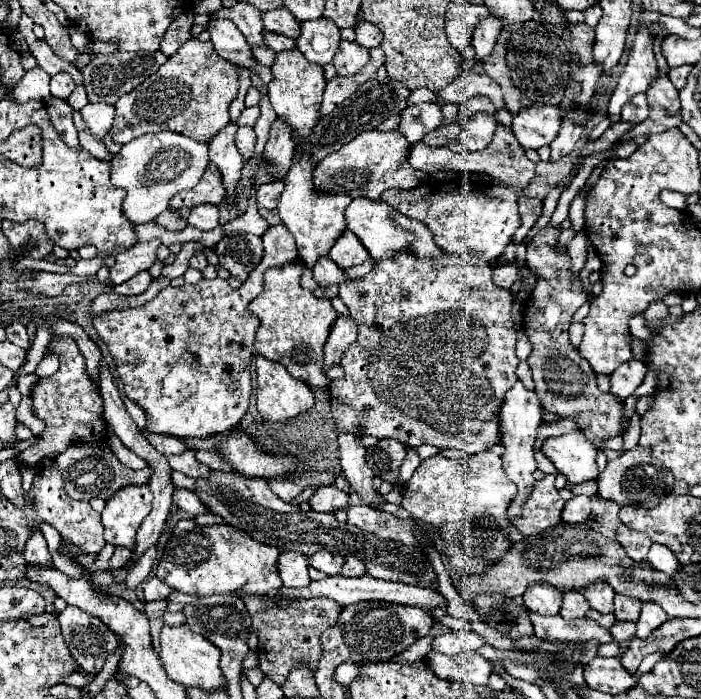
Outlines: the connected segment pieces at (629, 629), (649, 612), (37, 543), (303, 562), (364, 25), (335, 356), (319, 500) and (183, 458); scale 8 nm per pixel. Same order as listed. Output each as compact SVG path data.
M617 621L609 631L615 637L615 641L625 643L635 637L635 623L633 621Z
M643 603L641 615L637 619L637 637L647 639L651 635L651 631L655 631L667 619L669 617L665 615L665 611L661 607L657 607L657 603Z
M31 527L31 537L25 545L25 561L27 563L43 563L43 565L51 565L51 555L47 551L47 543L43 533L37 527Z
M285 551L279 555L279 575L285 587L305 587L311 579L307 573L309 561L305 555L297 555L295 551Z
M361 21L357 27L355 27L355 41L361 45L361 47L377 47L381 43L381 31L373 25L373 23L367 23L367 21Z
M339 315L331 325L327 343L325 343L325 367L339 365L341 353L357 339L357 323L347 315Z
M327 485L327 487L319 487L313 497L309 499L309 505L313 511L337 511L349 505L349 493L343 493L341 489L337 489L335 485Z
M187 449L181 455L169 455L167 459L175 471L181 471L181 473L193 477L195 481L211 477L211 469L195 459L195 449Z

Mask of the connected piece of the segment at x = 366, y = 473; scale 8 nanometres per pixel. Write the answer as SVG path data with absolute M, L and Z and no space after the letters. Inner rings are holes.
M339 435L339 457L351 489L365 505L377 509L383 503L383 497L373 487L375 475L365 465L365 447L359 443L357 435Z

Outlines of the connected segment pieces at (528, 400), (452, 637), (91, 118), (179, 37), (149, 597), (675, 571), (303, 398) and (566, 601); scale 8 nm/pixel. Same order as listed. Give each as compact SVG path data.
M517 381L511 391L505 395L505 403L501 407L501 443L505 445L503 467L509 479L519 487L517 499L513 499L509 507L509 519L513 521L517 515L521 515L521 503L525 503L525 497L529 497L529 491L533 489L533 471L537 469L535 457L533 457L533 445L537 437L537 427L543 423L543 407L535 391L527 389L521 381Z
M463 629L437 635L433 639L433 651L443 655L459 655L463 651L477 651L483 643L485 643L483 637L477 635L473 629Z
M89 103L81 109L81 115L85 123L89 125L93 137L103 139L105 133L109 133L111 121L115 117L115 109L113 105L107 105L107 103Z
M185 13L185 15L179 15L171 25L169 25L169 31L165 31L163 39L161 39L161 51L171 57L187 39L191 39L189 35L189 29L193 25L193 13Z
M151 577L145 587L143 587L143 595L145 595L145 601L155 601L155 599L165 599L167 595L171 593L171 589L161 583L159 577Z
M653 544L647 555L653 568L667 573L669 576L681 576L680 564L670 549L661 544Z
M257 355L255 365L257 365L257 411L261 413L263 419L267 419L267 421L287 421L287 419L293 419L301 413L309 411L315 405L313 391L305 383L291 377L281 363L269 361L269 359Z
M581 591L563 593L563 605L561 605L559 613L567 623L575 623L577 619L585 619L589 609L591 607L589 607L589 603L587 603L587 599L583 597Z

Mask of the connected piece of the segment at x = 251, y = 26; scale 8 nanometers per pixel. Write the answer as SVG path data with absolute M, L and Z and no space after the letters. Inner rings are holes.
M239 1L233 7L223 7L213 17L231 19L239 27L239 31L243 31L243 35L245 35L245 39L247 39L247 43L249 43L251 49L265 45L265 39L263 39L263 23L261 23L259 11L251 3L241 3Z

